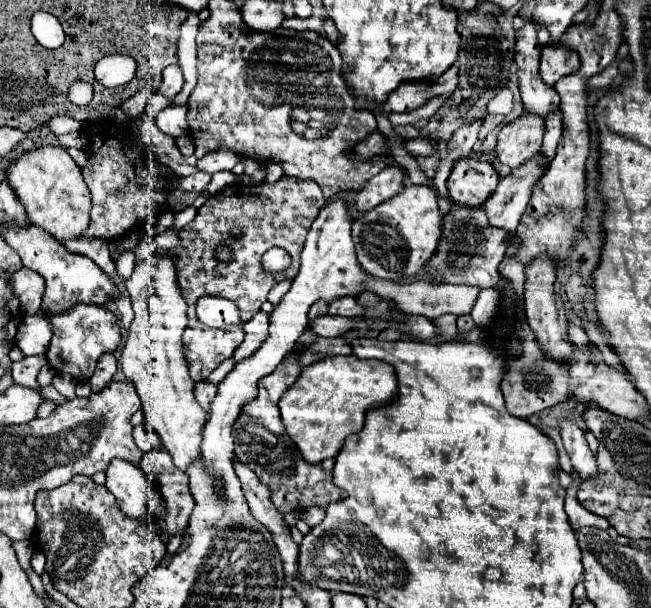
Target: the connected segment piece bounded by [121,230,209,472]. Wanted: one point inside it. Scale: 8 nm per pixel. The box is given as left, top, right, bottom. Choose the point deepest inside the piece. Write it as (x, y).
(152, 360)

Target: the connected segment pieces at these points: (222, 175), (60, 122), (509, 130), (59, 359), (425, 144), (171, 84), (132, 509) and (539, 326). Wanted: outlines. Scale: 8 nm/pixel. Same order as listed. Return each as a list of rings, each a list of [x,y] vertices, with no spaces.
[[[215,172],[213,178],[211,178],[209,188],[206,188],[202,195],[206,198],[210,198],[217,194],[221,188],[225,188],[225,186],[229,186],[229,184],[233,184],[233,182],[235,182],[233,172]]]
[[[63,114],[49,118],[49,120],[45,122],[45,126],[47,126],[53,134],[67,134],[67,132],[79,132],[79,130],[83,130],[83,122],[77,122],[77,120],[73,120],[73,118],[69,118],[69,116],[63,116]]]
[[[521,114],[515,122],[501,128],[495,146],[497,160],[501,164],[507,164],[509,168],[523,166],[539,152],[543,130],[545,130],[543,118]]]
[[[77,304],[63,314],[49,316],[49,322],[53,328],[53,338],[47,350],[47,360],[57,372],[71,374],[79,382],[87,382],[95,372],[95,364],[99,356],[103,352],[115,352],[115,348],[121,342],[119,320],[105,306]]]
[[[415,138],[415,140],[409,140],[403,144],[405,150],[413,156],[427,156],[427,154],[433,154],[433,148],[435,148],[435,142],[433,140],[427,140],[427,138]]]
[[[171,64],[171,66],[167,66],[163,70],[163,84],[161,84],[159,92],[171,100],[181,92],[183,84],[185,84],[185,80],[183,80],[181,66],[179,64]]]
[[[113,458],[107,466],[107,490],[117,498],[119,508],[143,522],[151,520],[149,512],[155,508],[157,514],[163,514],[163,500],[155,496],[155,488],[145,478],[143,470],[121,458]]]
[[[539,254],[537,258],[531,260],[531,264],[524,270],[525,274],[525,316],[527,316],[527,324],[531,326],[531,330],[535,332],[539,344],[553,356],[559,360],[565,360],[567,356],[571,356],[571,342],[567,342],[567,318],[565,318],[565,306],[563,306],[563,298],[559,294],[555,294],[556,274],[553,260],[549,254]]]

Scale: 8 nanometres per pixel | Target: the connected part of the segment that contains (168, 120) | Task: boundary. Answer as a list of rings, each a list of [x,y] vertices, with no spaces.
[[[187,102],[185,104],[169,104],[155,118],[159,130],[167,136],[173,136],[173,138],[177,138],[181,134],[187,134],[187,120],[185,120],[187,110],[189,110]]]

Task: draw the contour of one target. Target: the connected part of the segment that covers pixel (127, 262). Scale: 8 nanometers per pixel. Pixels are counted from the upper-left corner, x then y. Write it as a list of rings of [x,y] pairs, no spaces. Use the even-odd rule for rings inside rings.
[[[125,252],[125,254],[121,254],[121,256],[117,258],[115,270],[119,272],[121,280],[127,280],[129,274],[123,274],[123,272],[131,272],[131,270],[133,270],[133,262],[135,262],[135,254],[133,254],[133,252]]]

